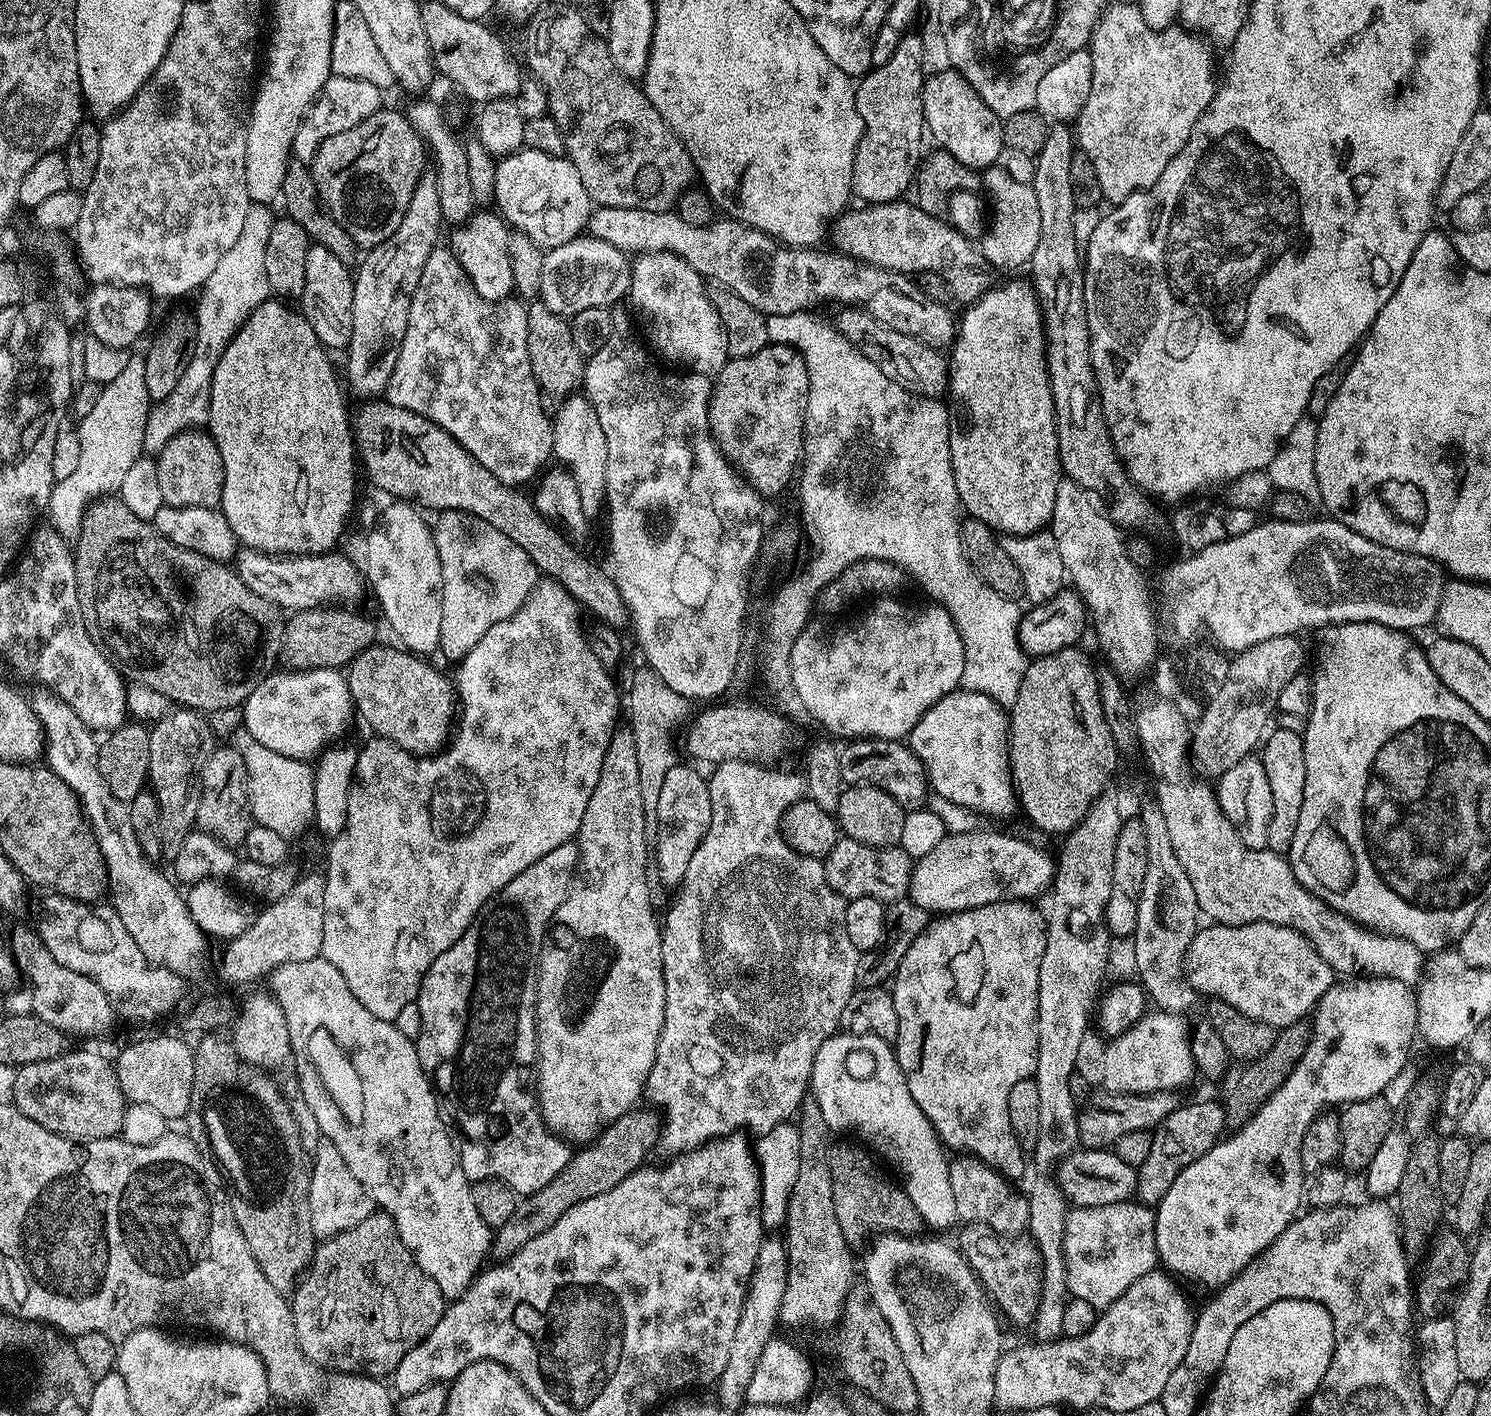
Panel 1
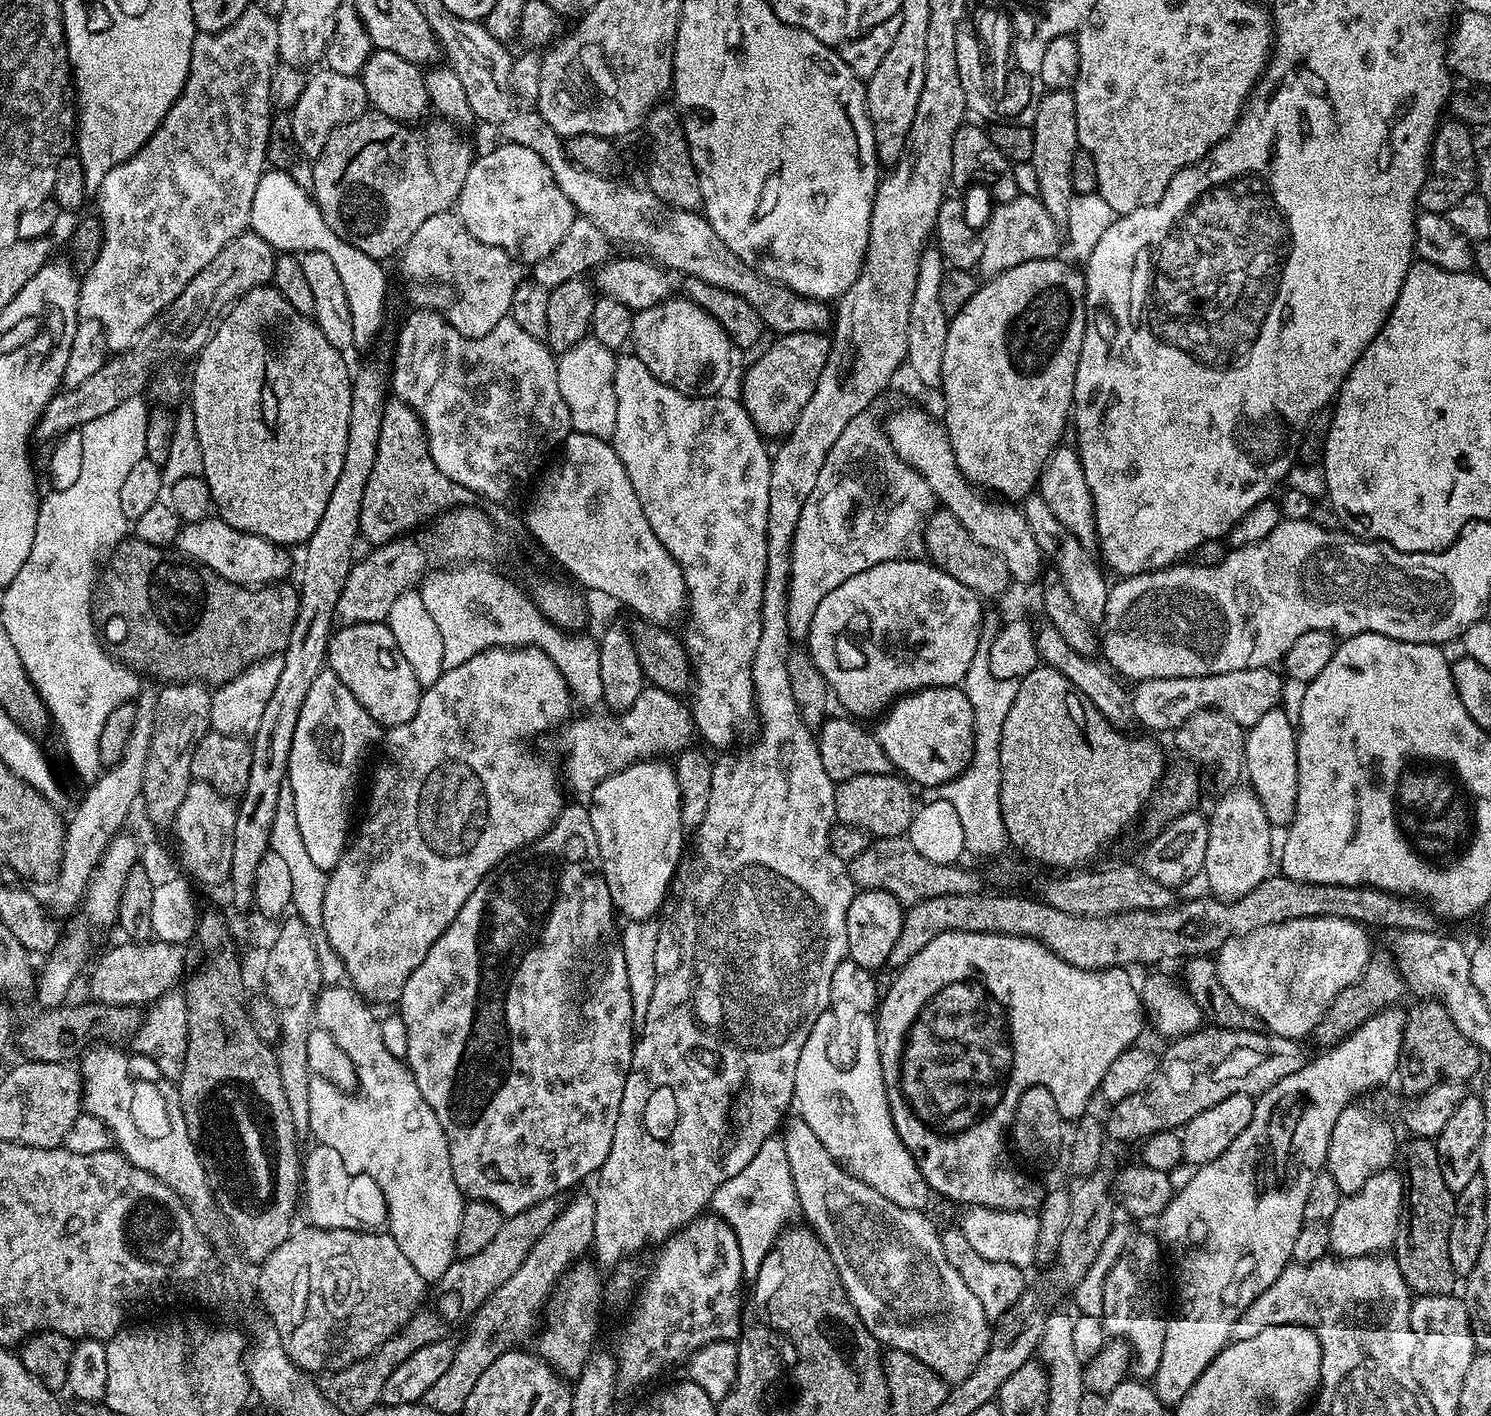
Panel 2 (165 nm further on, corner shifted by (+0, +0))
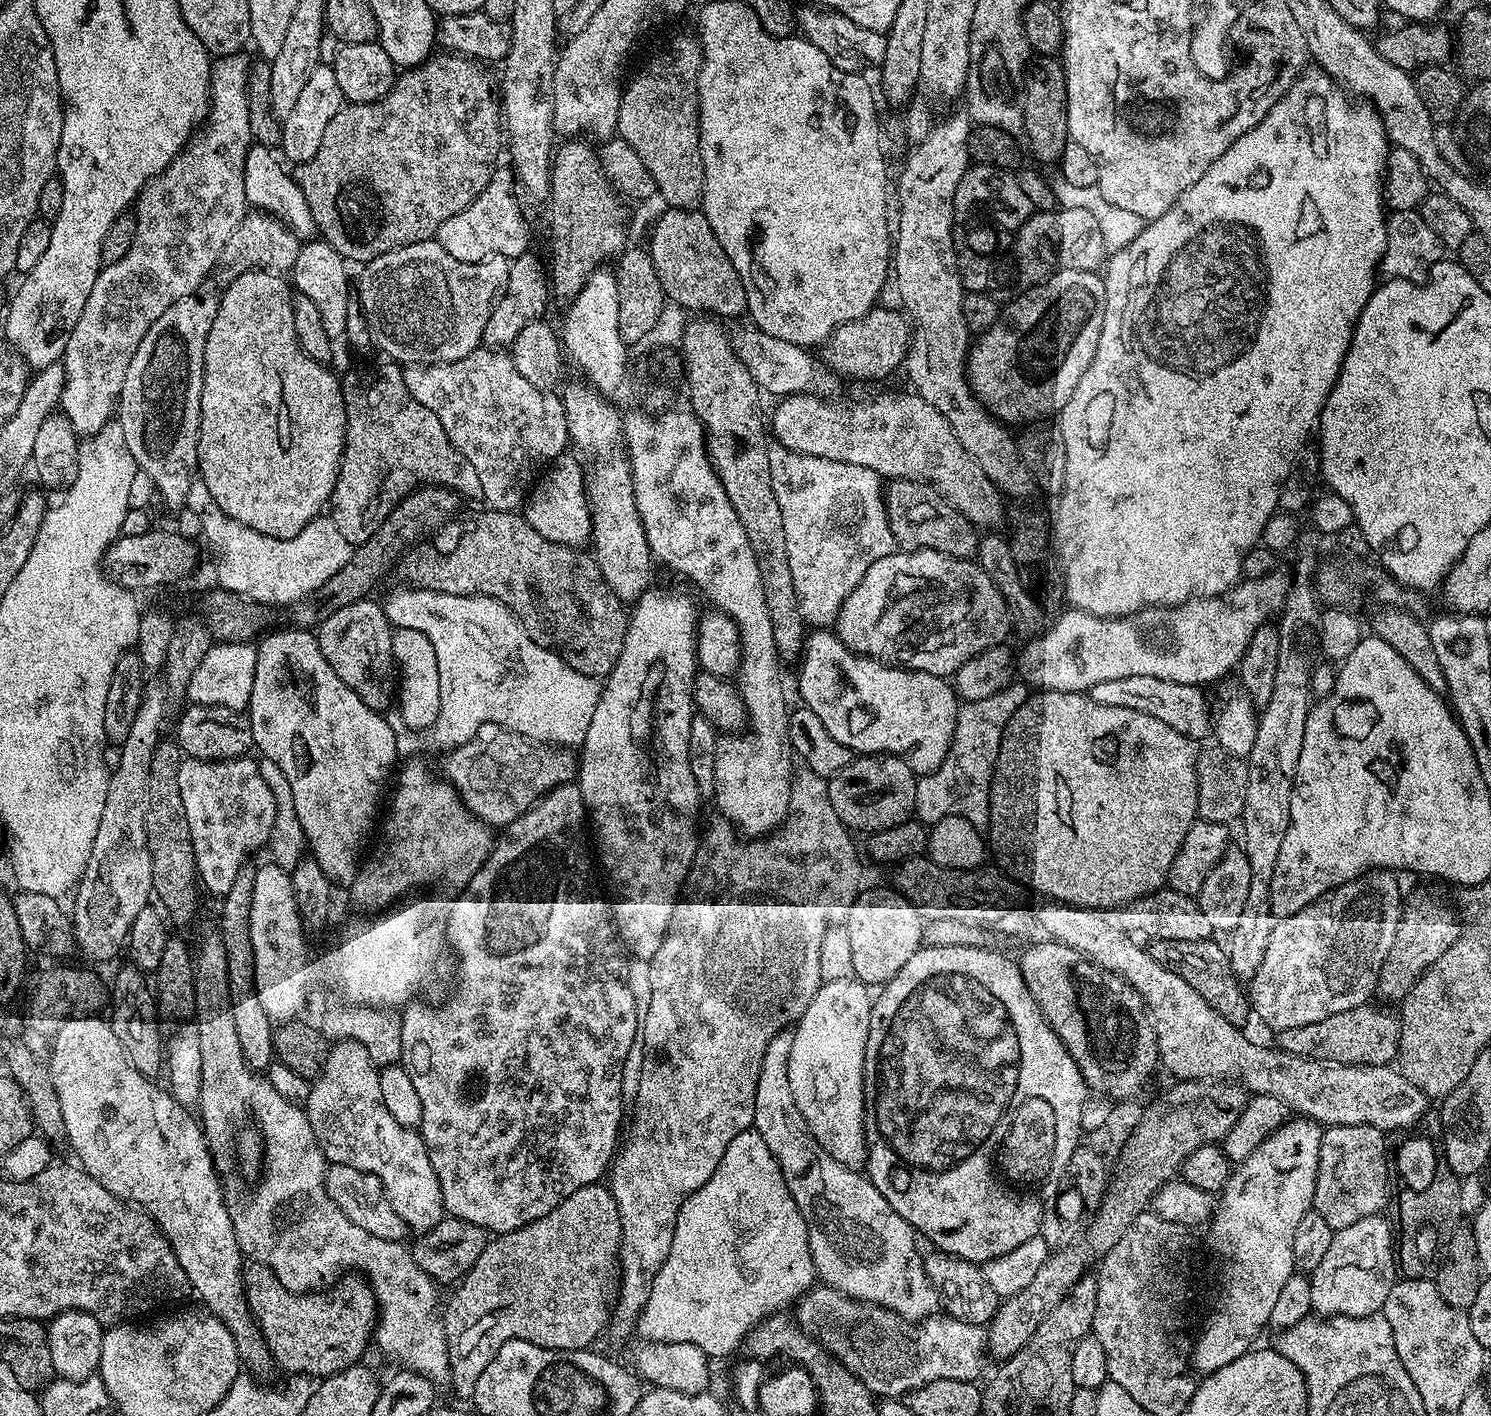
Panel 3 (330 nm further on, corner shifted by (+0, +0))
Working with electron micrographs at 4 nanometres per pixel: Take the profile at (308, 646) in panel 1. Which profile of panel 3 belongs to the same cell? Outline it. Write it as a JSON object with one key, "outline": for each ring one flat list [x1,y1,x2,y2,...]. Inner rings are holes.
{"outline":[[483,511,473,518,472,525,461,534,453,552,443,556,432,548,409,548,398,561,398,573,404,579,401,581,414,588,425,588,442,594,479,594,494,598,515,614,535,644,556,652,571,668,582,674,607,677,608,671,618,662,618,654,622,654,629,613,610,590,606,578,602,578,602,570,596,565,595,555,584,548,571,548,550,542,550,538,542,538,542,534,526,523,519,511]]}

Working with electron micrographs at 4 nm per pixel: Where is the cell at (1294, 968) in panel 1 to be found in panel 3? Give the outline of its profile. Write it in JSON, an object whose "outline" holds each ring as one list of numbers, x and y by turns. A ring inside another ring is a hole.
{"outline":[[1373,870,1319,896,1313,904,1298,910,1298,914,1277,919,1266,945,1265,957,1257,972,1250,979,1250,1008,1260,1015,1264,1024,1273,1030,1310,1026,1310,1022,1322,1022,1330,1014,1342,1014,1342,1010,1354,1010,1373,999,1386,954,1394,946,1394,934,1398,934,1398,922,1402,911,1400,884,1392,870]]}

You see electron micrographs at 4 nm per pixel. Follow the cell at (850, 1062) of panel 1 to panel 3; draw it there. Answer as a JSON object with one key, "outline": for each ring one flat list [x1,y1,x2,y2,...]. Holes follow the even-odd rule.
{"outline":[[855,978,825,980,791,1033,790,1090,794,1090,794,1102,818,1146,834,1162,857,1170,866,1164,864,1059,873,999,869,985]]}

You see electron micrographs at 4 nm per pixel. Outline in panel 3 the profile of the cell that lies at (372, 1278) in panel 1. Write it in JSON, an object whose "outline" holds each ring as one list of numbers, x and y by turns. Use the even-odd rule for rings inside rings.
{"outline":[[249,1263,243,1273,248,1308,259,1323,273,1361,279,1367,281,1364,285,1373,333,1376,357,1363,368,1344,370,1348,378,1319,376,1293,359,1275,345,1275,328,1291,301,1294,283,1288,265,1264]]}

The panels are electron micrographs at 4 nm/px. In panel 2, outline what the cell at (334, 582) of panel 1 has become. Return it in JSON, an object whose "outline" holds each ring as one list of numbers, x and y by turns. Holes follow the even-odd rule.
{"outline":[[219,518,184,524,176,538,175,547,197,565,214,570,214,574,235,584,243,584,245,588,258,588,287,581,288,571,292,568,287,547,267,540,265,536,255,536,238,530]]}

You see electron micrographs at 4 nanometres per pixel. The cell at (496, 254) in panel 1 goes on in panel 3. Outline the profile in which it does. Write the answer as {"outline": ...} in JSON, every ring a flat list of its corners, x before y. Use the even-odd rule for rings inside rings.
{"outline":[[435,238,414,242,410,246,402,246,398,250,390,250,378,258,367,261,363,265,364,273,360,276,360,292,358,288,358,303,360,310,368,321,368,327,372,329,372,339,375,347,381,348,385,352,389,361,395,362,401,366,411,366,413,364,445,364,446,362,456,362,458,358,466,358,474,349,481,347,484,331,486,330,486,321,490,314,494,314,494,306,502,302,506,294,506,282,508,281,508,266,510,260,507,256,491,256,489,260,479,260,478,262,458,262,454,254,449,254]]}

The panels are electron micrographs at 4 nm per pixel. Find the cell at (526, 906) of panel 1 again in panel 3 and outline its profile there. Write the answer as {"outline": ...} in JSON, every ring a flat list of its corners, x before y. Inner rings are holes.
{"outline":[[569,782,551,788,527,812,507,825,501,831,504,832,501,836,499,833,495,837,492,853,478,874,474,874,474,878,470,878,468,885,457,895,460,897,448,908,446,944,449,949,456,951,456,989,452,997,437,1008,432,1004,409,1002,404,1005,399,1017,402,1063,422,1102,418,1131,430,1154,430,1166,434,1166,434,1174,438,1174,438,1186,442,1186,445,1213,466,1222,474,1222,474,1226,482,1226,489,1234,518,1230,550,1214,550,1210,574,1194,574,1190,582,1190,582,1186,597,1183,601,1179,600,1175,609,1171,622,1136,620,1119,626,1116,622,1062,626,1062,626,1054,633,1051,632,1039,635,1036,637,1039,642,1022,638,1018,638,1010,634,1010,634,998,630,995,629,957,616,931,609,901,600,897,596,880,592,877,594,860,588,857,584,824,586,828,586,809,580,785]]}

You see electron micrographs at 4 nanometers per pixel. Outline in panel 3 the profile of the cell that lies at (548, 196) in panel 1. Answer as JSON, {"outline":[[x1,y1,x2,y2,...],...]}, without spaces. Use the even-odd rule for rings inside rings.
{"outline":[[508,166,497,167,492,173,490,182,454,218,446,218,442,226,435,234,435,240,458,258,458,262,478,262,479,260,489,260,491,256,507,256,515,258,522,253,529,251,528,245,528,220,524,217,524,212,520,209,520,200,516,197,518,193,518,181,513,169]]}

